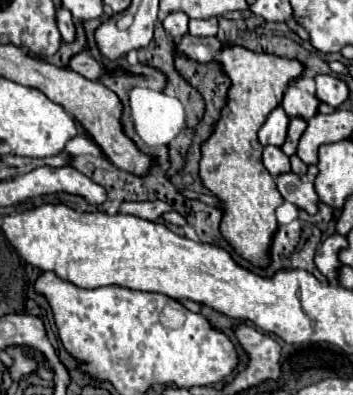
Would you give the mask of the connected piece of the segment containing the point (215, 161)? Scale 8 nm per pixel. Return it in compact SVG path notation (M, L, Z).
M185 34L175 44L175 52L177 54L185 54L187 58L203 62L203 64L217 62L217 64L221 64L223 74L231 80L231 86L227 90L227 104L221 110L221 118L219 118L219 122L215 122L213 134L207 140L203 140L203 144L201 144L199 176L201 176L203 186L209 188L223 204L223 218L221 218L221 226L219 226L223 238L235 248L235 252L239 256L243 256L251 264L265 266L267 264L267 250L269 250L269 244L271 244L271 236L277 230L275 208L283 202L283 198L277 192L277 186L275 186L271 174L267 172L267 168L261 164L261 170L259 170L259 150L263 152L263 146L259 146L257 130L267 120L267 116L281 104L285 90L295 80L299 80L299 76L305 70L305 64L299 62L297 58L281 58L281 56L275 56L275 54L257 54L257 52L253 52L249 48L239 46L239 44L225 44L217 36L197 38L197 36Z

